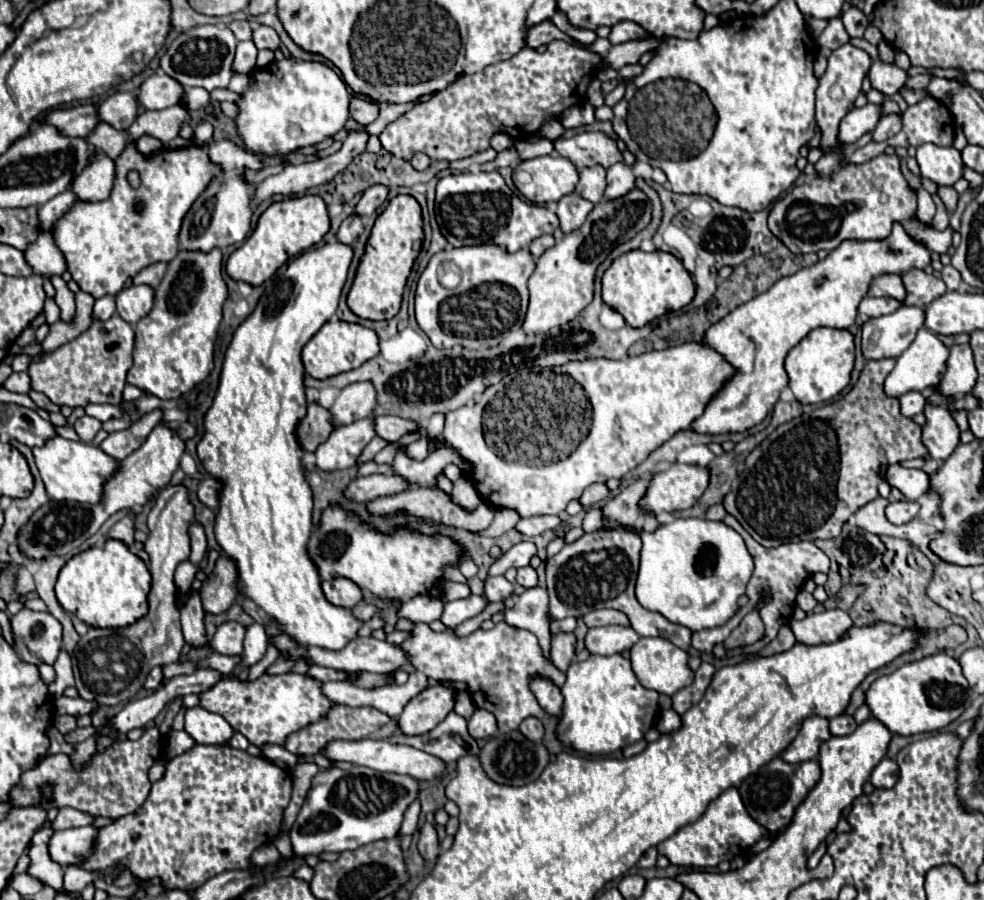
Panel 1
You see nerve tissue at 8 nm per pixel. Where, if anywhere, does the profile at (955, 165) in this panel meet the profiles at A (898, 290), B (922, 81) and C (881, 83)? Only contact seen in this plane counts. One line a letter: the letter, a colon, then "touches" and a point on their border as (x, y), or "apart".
A: apart
B: apart
C: apart

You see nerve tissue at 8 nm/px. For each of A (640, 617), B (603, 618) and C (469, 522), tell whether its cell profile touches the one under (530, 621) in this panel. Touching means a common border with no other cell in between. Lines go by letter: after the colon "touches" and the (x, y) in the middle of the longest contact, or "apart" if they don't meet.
A: touches (547, 605)
B: apart
C: apart

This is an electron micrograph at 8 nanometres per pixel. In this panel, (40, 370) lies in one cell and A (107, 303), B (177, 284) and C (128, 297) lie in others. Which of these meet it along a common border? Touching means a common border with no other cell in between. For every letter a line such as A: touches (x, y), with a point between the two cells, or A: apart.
A: touches (104, 319)
B: touches (132, 353)
C: touches (123, 318)

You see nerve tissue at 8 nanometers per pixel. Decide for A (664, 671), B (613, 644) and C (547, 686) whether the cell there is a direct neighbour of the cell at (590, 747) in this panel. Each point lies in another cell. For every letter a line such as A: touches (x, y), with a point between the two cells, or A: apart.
A: touches (639, 680)
B: touches (605, 655)
C: touches (562, 701)

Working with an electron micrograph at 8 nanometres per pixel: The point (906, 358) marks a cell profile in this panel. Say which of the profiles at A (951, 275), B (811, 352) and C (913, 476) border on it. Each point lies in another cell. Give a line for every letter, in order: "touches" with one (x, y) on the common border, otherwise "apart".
A: apart
B: apart
C: apart

